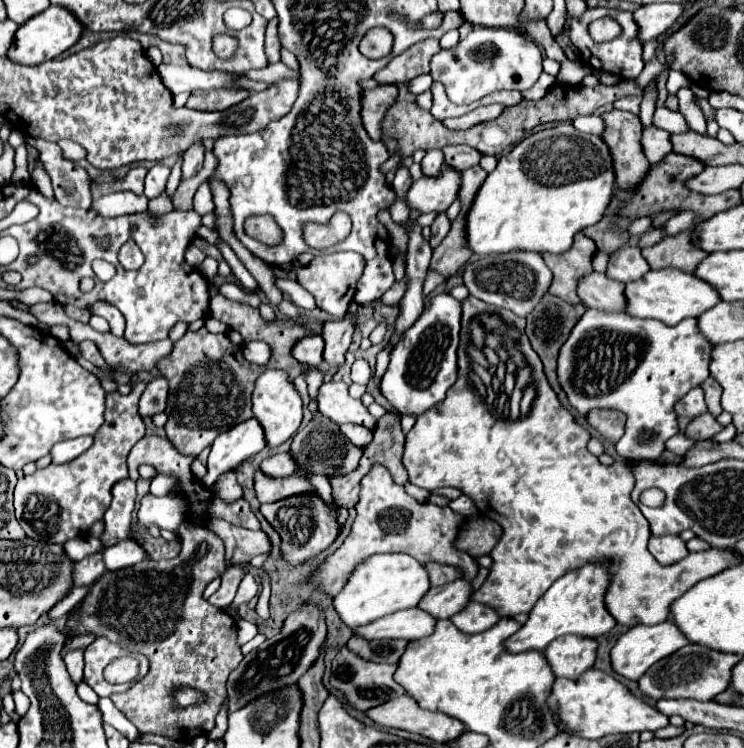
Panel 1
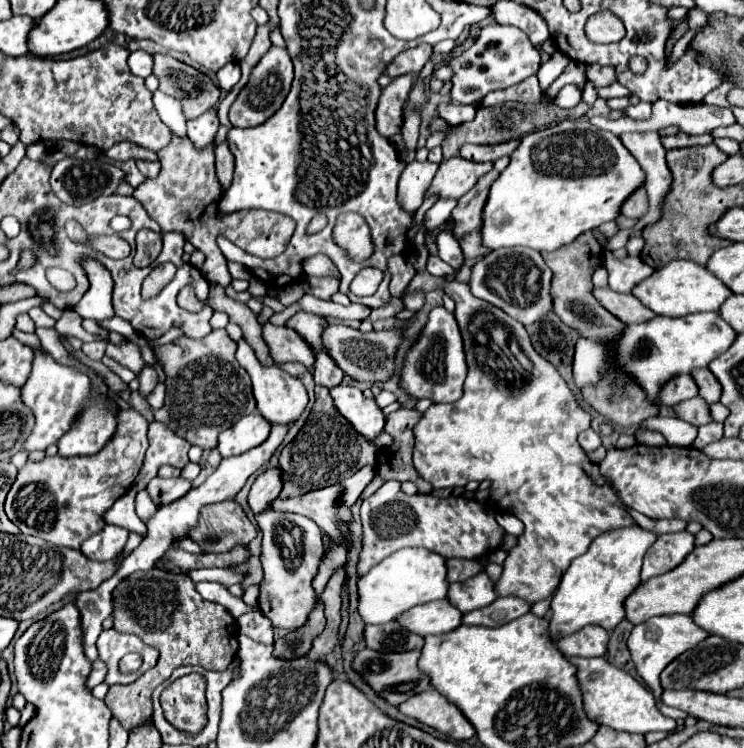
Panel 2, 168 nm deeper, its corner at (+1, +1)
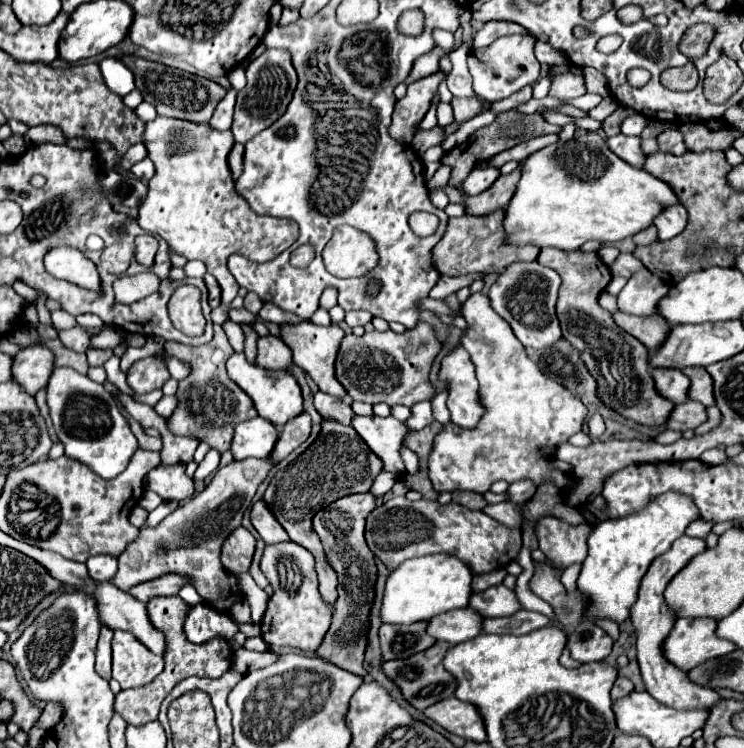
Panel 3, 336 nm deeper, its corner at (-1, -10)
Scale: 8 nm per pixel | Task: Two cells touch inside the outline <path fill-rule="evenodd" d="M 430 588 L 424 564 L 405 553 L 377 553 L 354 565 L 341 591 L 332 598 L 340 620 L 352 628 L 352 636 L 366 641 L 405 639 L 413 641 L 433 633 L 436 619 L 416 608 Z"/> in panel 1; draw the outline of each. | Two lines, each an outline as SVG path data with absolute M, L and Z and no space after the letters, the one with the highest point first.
M377 553L354 565L341 591L332 598L340 620L350 628L368 625L386 615L416 607L430 588L424 564L405 553Z
M416 607L404 609L376 619L368 625L352 628L352 636L366 641L382 639L405 639L413 641L433 633L436 619Z

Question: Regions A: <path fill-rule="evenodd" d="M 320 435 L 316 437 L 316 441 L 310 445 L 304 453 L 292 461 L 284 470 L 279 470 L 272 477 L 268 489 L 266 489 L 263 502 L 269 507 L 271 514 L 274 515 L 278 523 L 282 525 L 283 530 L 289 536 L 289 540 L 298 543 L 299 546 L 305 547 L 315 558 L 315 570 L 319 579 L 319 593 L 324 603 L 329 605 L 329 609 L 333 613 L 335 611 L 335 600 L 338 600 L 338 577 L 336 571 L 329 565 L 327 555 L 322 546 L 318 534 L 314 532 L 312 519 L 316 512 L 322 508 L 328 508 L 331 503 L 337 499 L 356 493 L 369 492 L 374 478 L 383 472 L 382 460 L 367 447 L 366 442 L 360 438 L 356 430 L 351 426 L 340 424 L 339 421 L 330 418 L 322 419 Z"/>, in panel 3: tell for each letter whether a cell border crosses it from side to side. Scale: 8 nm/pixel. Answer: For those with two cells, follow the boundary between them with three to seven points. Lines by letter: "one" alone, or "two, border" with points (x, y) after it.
A: one

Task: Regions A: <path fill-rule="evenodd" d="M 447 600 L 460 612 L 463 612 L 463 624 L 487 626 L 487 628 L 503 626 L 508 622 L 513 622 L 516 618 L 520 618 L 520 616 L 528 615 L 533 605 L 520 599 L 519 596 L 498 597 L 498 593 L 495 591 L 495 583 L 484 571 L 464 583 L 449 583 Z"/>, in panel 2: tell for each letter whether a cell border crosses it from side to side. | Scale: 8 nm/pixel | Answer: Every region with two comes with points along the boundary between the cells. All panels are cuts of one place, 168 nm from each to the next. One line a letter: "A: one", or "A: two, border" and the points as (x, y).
A: two, border (498, 598), (487, 605), (463, 613)

